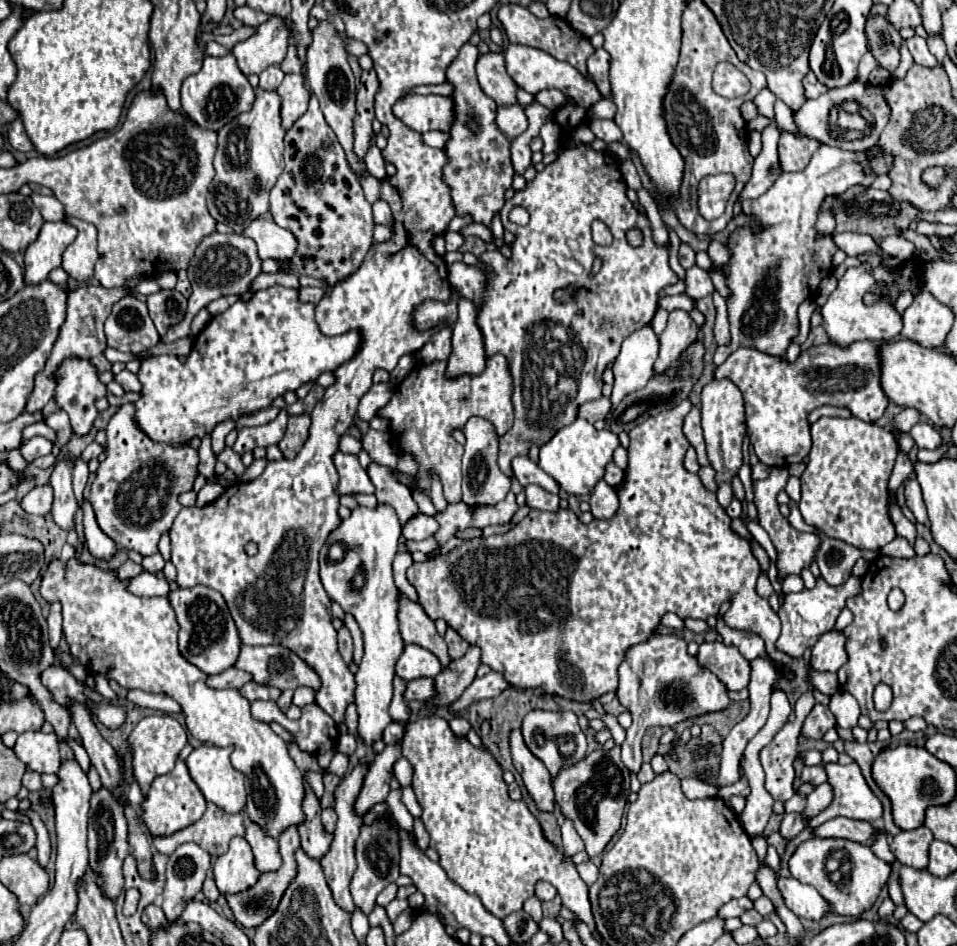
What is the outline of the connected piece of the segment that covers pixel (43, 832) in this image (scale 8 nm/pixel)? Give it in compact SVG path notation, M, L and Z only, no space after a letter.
M27 810L25 814L31 818L31 824L33 824L35 834L37 834L37 844L35 844L37 852L39 852L37 862L45 868L45 866L47 866L47 862L49 862L49 854L51 854L51 844L49 844L49 834L47 834L47 828L43 826L43 822L41 822L39 814L35 814L33 810Z

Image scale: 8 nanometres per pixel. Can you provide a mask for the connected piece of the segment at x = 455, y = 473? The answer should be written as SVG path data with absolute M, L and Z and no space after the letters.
M503 354L487 356L487 366L477 376L457 376L447 378L445 368L447 360L437 360L431 364L417 364L409 376L397 386L389 404L379 408L377 416L389 422L389 432L395 438L395 444L411 454L417 462L417 474L407 476L401 470L393 470L393 478L405 484L411 492L421 490L429 494L431 490L431 472L437 472L443 494L447 502L461 502L461 456L463 448L451 436L453 430L461 430L471 416L485 418L493 424L497 436L503 436L513 426L513 378L509 364Z

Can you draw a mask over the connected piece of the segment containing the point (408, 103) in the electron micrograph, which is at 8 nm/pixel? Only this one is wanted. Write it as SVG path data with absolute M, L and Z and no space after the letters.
M407 94L397 106L393 106L393 112L417 132L447 132L455 122L455 102L449 96Z

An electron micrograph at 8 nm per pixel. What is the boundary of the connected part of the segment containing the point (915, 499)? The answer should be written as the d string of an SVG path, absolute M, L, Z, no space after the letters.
M909 476L907 482L905 482L905 504L911 508L911 512L915 514L917 522L923 524L923 526L931 526L929 518L927 518L927 510L925 510L925 504L923 504L923 498L921 498L921 486L917 482L915 476Z

